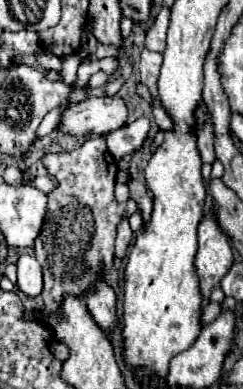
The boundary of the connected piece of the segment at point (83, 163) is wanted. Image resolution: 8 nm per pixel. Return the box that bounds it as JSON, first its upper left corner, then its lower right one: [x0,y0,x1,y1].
[34,136,138,304]

